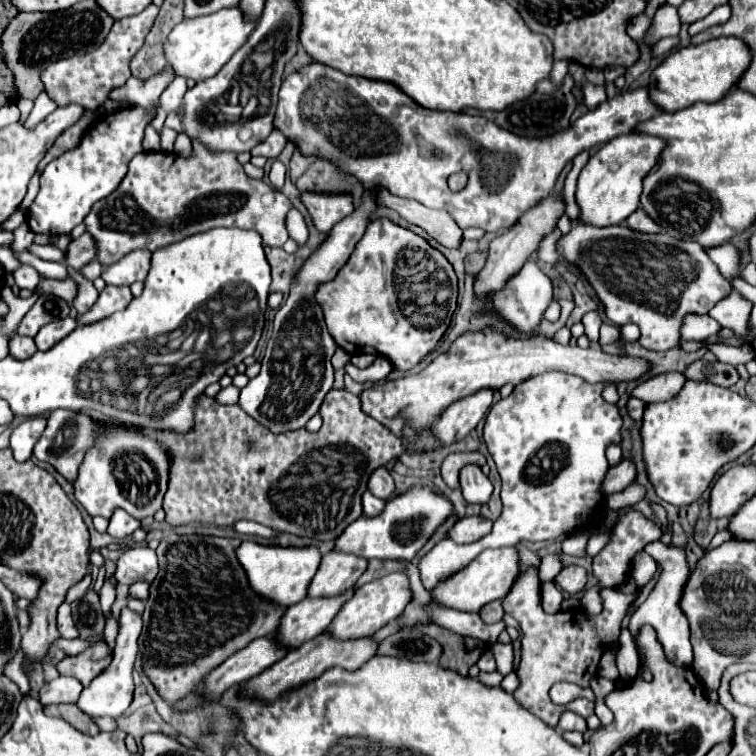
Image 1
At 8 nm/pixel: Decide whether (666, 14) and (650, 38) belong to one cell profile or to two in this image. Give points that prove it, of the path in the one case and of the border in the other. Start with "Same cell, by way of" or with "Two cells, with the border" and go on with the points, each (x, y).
Same cell, by way of (662, 26)

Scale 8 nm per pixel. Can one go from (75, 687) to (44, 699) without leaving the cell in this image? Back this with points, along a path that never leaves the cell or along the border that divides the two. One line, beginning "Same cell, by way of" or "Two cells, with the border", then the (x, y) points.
Same cell, by way of (58, 687)

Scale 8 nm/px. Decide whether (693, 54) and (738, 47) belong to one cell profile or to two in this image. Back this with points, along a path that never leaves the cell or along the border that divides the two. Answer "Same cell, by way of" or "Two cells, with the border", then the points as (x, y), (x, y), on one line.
Same cell, by way of (694, 53)

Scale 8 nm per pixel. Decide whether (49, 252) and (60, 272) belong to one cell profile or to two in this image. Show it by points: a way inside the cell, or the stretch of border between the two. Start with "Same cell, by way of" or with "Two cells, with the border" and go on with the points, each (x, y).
Two cells, with the border (27, 249), (27, 251), (29, 251), (31, 255), (35, 255), (35, 257), (41, 258), (43, 260), (63, 262)

